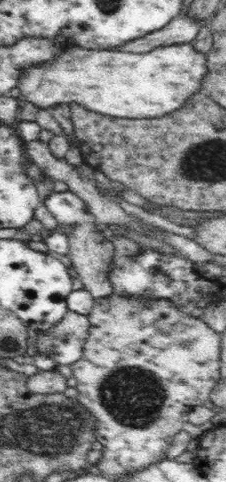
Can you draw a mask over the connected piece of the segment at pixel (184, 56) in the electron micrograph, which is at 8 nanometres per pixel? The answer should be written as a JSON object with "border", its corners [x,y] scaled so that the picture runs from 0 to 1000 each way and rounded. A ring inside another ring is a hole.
{"border":[[[836,91],[739,93],[655,110],[527,110],[518,106],[292,98],[235,127],[137,135],[93,143],[80,176],[93,203],[181,226],[235,226],[265,216],[350,214],[403,230],[535,247],[673,247],[801,226],[819,210],[889,185],[889,160],[907,160],[907,114],[863,106]]]}

